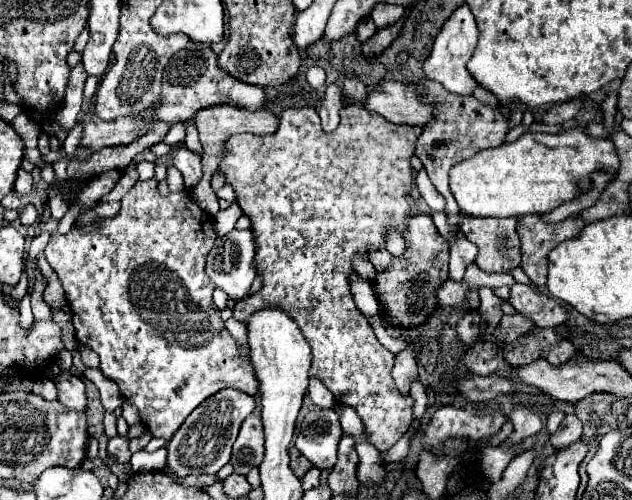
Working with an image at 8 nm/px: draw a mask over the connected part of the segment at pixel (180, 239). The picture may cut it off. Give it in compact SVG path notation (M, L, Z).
M147 180L147 182L137 182L121 200L121 210L117 216L113 218L101 218L97 226L93 226L93 230L89 230L89 226L85 230L79 230L79 228L71 228L67 234L51 234L51 240L45 248L45 258L47 262L51 264L51 268L59 274L59 280L63 282L63 288L65 288L65 296L71 304L71 310L73 310L73 326L75 326L75 334L77 334L77 340L85 346L89 346L91 350L95 350L101 358L101 372L113 380L117 386L119 386L119 392L121 396L125 398L125 402L129 404L135 404L137 410L139 410L139 418L141 422L149 428L149 432L155 436L155 438L165 438L165 440L171 440L173 434L177 432L177 428L183 424L183 420L209 396L217 394L219 390L223 388L237 388L241 392L247 392L247 394L257 394L259 392L259 382L255 378L255 372L253 372L253 366L249 362L249 358L241 356L237 344L233 342L233 338L229 336L229 332L225 330L223 326L223 320L219 318L219 308L213 304L213 282L207 278L205 274L205 258L209 254L209 250L213 248L217 240L217 232L213 228L213 222L211 222L211 216L201 212L199 204L195 202L193 198L193 192L189 188L177 192L177 194L167 194L167 196L161 196L157 192L157 180Z

